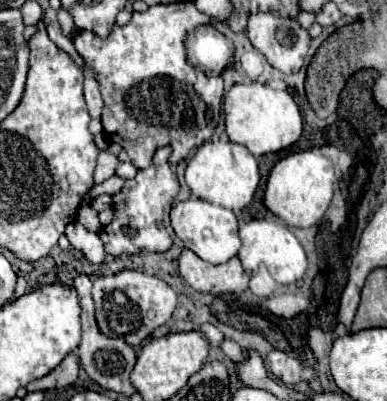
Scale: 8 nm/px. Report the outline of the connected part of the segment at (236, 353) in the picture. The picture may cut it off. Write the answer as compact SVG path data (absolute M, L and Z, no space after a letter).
M222 340L222 342L220 342L220 348L222 348L222 352L224 352L230 360L234 360L234 362L242 362L242 360L244 360L244 350L242 350L242 346L238 346L236 342Z

